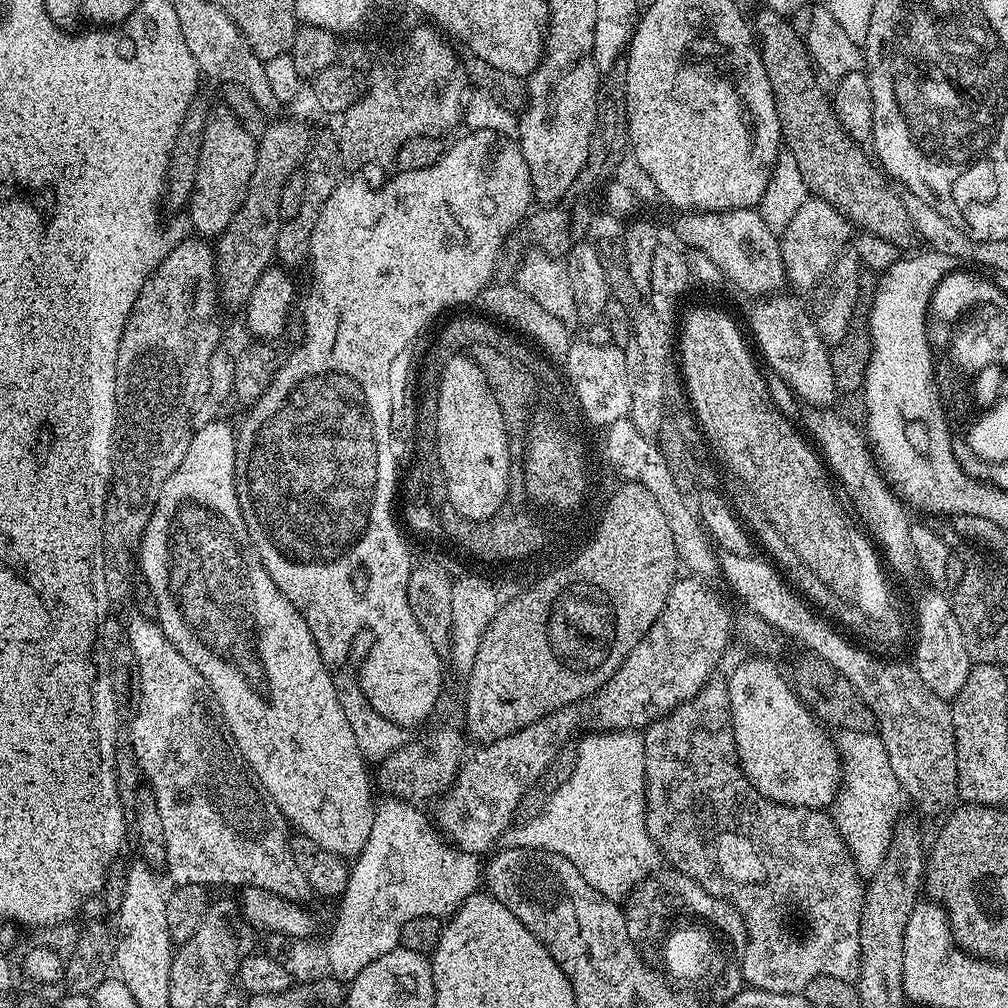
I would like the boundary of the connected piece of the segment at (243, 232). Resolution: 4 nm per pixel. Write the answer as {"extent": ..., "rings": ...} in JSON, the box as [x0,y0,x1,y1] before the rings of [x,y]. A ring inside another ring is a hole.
{"extent":[214,120,314,309],"rings":[[[275,120],[269,123],[268,128],[258,137],[256,141],[256,157],[254,158],[254,174],[250,174],[250,182],[246,186],[246,198],[242,202],[242,206],[238,206],[238,214],[234,214],[234,218],[230,222],[230,226],[226,226],[226,230],[221,232],[214,240],[214,251],[216,254],[216,274],[218,277],[218,287],[220,290],[221,299],[225,305],[228,304],[232,308],[243,309],[250,298],[251,291],[258,283],[258,278],[262,277],[269,268],[273,267],[276,260],[276,243],[278,242],[278,230],[282,223],[280,215],[280,199],[282,198],[282,186],[286,186],[286,182],[294,175],[295,172],[301,171],[302,165],[307,161],[308,153],[314,143],[314,135],[300,120]]]}

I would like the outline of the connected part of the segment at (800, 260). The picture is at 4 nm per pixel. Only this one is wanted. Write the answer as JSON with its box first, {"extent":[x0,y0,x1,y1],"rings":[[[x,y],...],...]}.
{"extent":[779,198,853,289],"rings":[[[809,198],[798,206],[798,214],[790,218],[790,226],[779,233],[782,262],[785,266],[787,283],[796,288],[815,289],[831,270],[836,257],[849,243],[853,235],[853,225],[830,201]]]}

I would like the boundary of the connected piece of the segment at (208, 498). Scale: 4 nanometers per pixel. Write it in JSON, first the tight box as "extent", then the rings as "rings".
{"extent":[138,418,376,858],"rings":[[[217,418],[210,420],[206,424],[201,424],[193,431],[192,441],[190,446],[186,450],[186,458],[182,458],[182,462],[178,462],[178,470],[174,470],[174,474],[170,474],[169,478],[162,485],[161,493],[158,494],[157,505],[154,506],[154,512],[149,520],[149,524],[146,526],[143,533],[141,533],[138,539],[138,545],[140,545],[140,556],[138,552],[138,572],[144,575],[144,580],[148,583],[148,588],[152,591],[152,600],[156,603],[156,613],[154,613],[154,619],[160,628],[166,634],[166,638],[170,638],[170,642],[178,650],[178,654],[182,654],[182,658],[186,658],[186,662],[190,662],[190,666],[194,666],[198,670],[198,674],[202,674],[202,678],[206,678],[208,683],[208,689],[211,690],[212,695],[220,709],[220,715],[226,725],[226,731],[236,749],[240,753],[243,763],[247,764],[252,769],[253,776],[260,781],[260,785],[268,791],[268,796],[278,806],[278,810],[282,810],[282,814],[288,820],[289,825],[299,835],[305,836],[308,839],[312,839],[322,846],[324,850],[332,851],[334,854],[343,858],[355,858],[360,855],[360,851],[366,846],[366,838],[370,838],[370,826],[374,826],[374,814],[376,809],[374,807],[374,799],[372,800],[372,788],[374,792],[374,784],[370,779],[370,768],[366,763],[366,757],[358,750],[358,742],[354,739],[354,734],[350,730],[350,722],[346,722],[346,713],[343,712],[341,704],[338,702],[338,694],[336,693],[336,682],[333,673],[327,672],[324,669],[324,660],[320,657],[321,645],[318,643],[315,636],[312,635],[312,628],[308,625],[308,621],[302,618],[302,614],[298,614],[298,610],[294,605],[289,602],[282,594],[282,590],[278,590],[278,586],[274,586],[274,582],[270,578],[268,569],[264,567],[263,562],[256,557],[256,550],[248,537],[248,531],[246,530],[246,522],[242,518],[242,510],[238,506],[238,494],[236,493],[236,432],[228,424],[223,424],[223,419]]]}

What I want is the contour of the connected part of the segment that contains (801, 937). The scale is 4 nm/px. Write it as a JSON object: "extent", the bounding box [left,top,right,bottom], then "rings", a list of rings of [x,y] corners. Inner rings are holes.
{"extent":[642,674,865,994],"rings":[[[713,674],[685,704],[680,704],[660,719],[649,724],[642,732],[644,738],[644,757],[646,758],[646,774],[644,775],[644,813],[646,814],[646,830],[650,838],[656,844],[661,857],[673,869],[688,875],[715,896],[723,897],[729,904],[736,907],[740,917],[744,920],[746,933],[745,952],[740,961],[745,985],[761,988],[767,992],[787,992],[789,994],[803,993],[804,987],[810,981],[819,976],[833,976],[843,980],[855,981],[860,974],[860,951],[858,950],[858,926],[860,915],[864,905],[865,881],[856,870],[856,863],[842,838],[842,834],[836,828],[831,815],[819,808],[795,808],[785,804],[776,804],[773,800],[767,800],[760,796],[754,786],[746,778],[746,774],[740,768],[738,750],[734,742],[734,730],[732,729],[732,707],[730,706],[730,690],[728,681],[720,674]]]}

